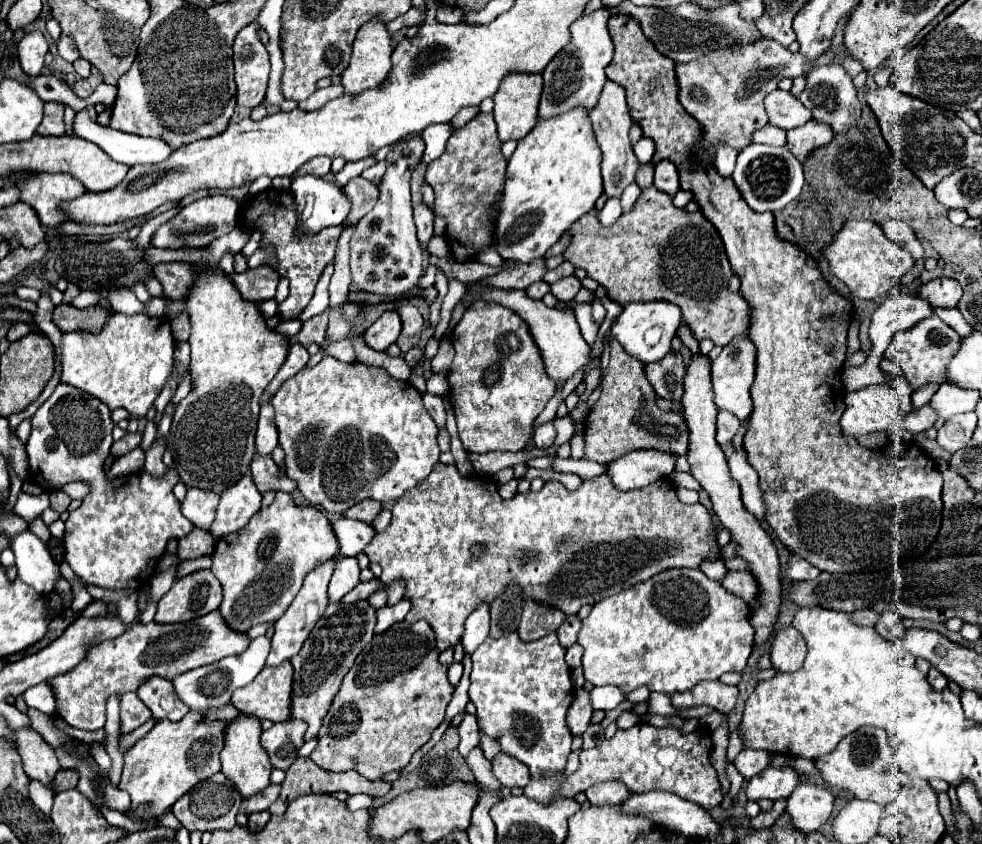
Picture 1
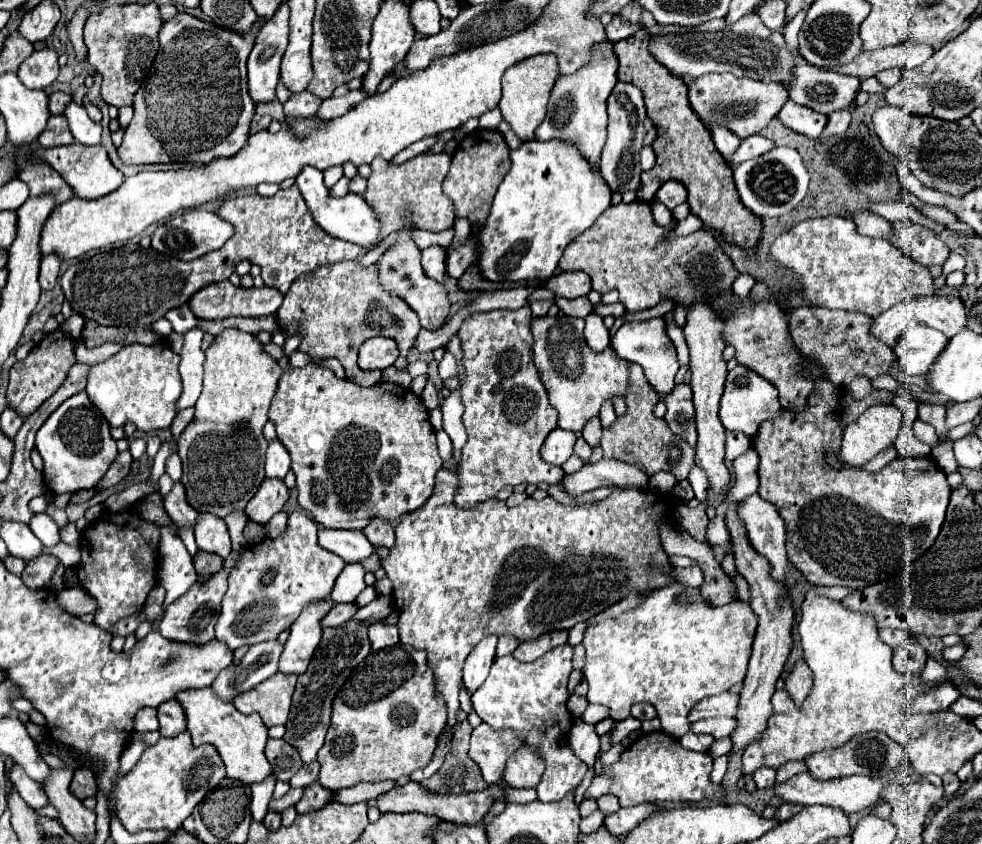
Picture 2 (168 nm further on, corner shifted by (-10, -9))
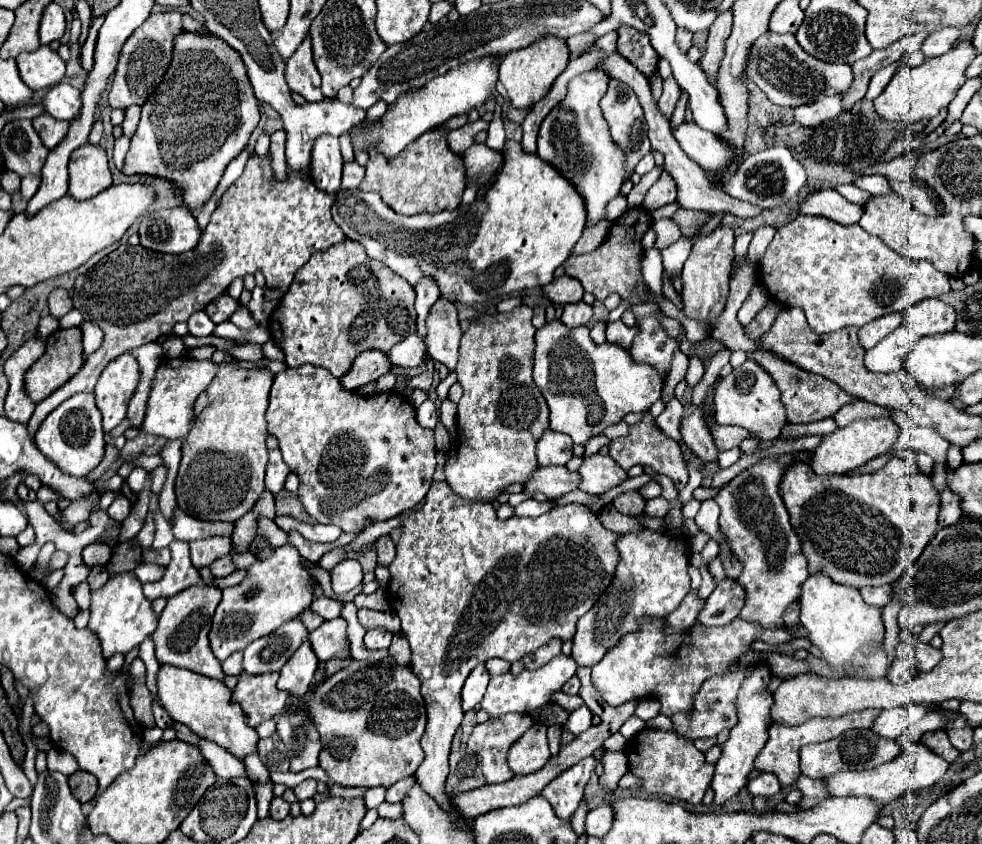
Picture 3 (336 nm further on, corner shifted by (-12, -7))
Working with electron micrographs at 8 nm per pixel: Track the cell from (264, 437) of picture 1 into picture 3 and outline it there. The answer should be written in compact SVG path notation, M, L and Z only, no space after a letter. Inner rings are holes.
M270 450L270 462L268 462L268 468L266 468L266 490L272 492L272 494L282 492L288 472L290 472L290 468L282 460L280 450Z

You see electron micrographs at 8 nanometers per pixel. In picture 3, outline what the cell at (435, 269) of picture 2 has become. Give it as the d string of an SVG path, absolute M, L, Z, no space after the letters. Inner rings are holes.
M422 278L414 290L416 290L416 314L418 314L418 330L416 332L420 338L426 338L426 332L428 332L426 318L428 318L432 304L440 296L440 290L432 278Z

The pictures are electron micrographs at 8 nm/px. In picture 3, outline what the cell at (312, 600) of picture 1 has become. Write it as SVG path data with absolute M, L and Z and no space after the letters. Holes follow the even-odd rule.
M308 640L298 648L296 656L292 656L286 666L280 670L278 688L290 692L292 696L304 696L314 680L314 672L318 668L316 654L312 652L312 646Z

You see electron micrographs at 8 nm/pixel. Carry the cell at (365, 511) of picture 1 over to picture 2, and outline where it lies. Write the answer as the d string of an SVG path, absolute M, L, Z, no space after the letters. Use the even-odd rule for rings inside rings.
M374 518L374 522L370 522L364 532L374 546L394 546L394 528L390 522L382 522L382 518Z

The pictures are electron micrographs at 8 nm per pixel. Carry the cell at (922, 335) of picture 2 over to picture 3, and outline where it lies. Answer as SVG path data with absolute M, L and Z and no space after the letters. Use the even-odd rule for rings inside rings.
M906 326L896 328L884 340L880 340L874 348L866 350L866 354L864 354L866 368L872 372L896 372L896 370L900 370L906 354L914 348L918 338L920 336L914 334Z

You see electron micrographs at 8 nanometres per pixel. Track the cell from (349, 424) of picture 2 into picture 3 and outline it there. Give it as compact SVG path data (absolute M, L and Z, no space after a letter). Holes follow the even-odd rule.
M304 364L300 368L286 368L274 376L266 418L268 432L278 438L284 462L300 478L298 496L306 512L320 524L334 524L344 532L354 532L364 526L366 518L380 522L400 516L420 504L432 484L436 470L434 432L422 428L416 422L412 404L394 392L360 396L344 390L328 370Z

